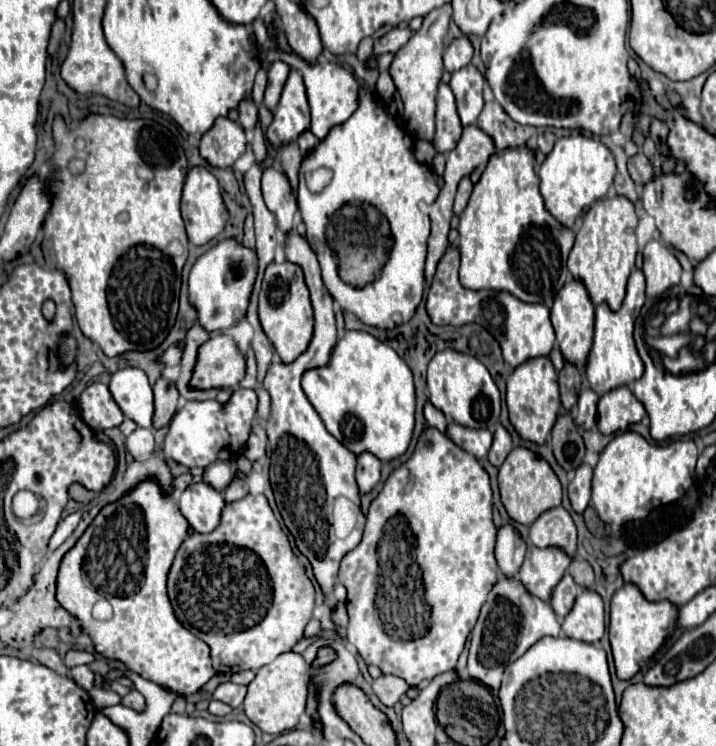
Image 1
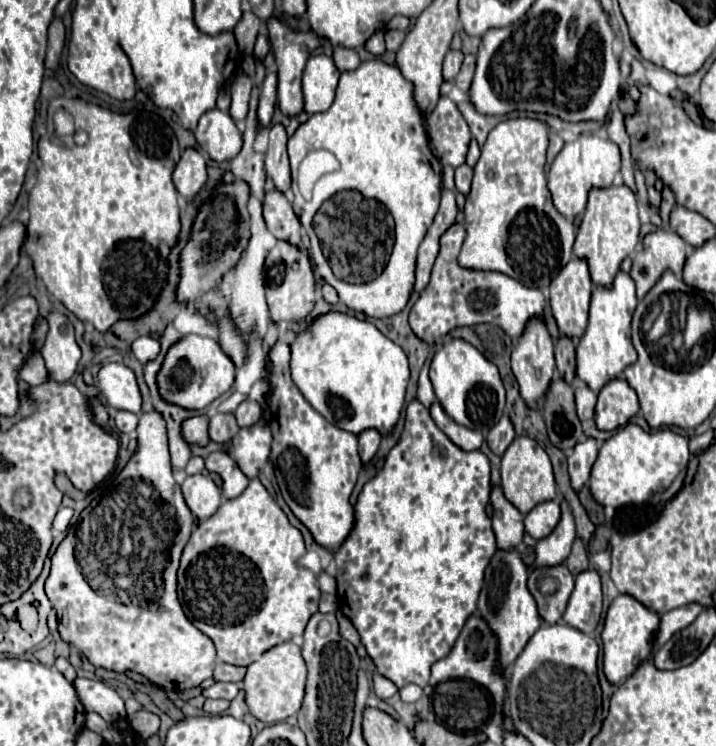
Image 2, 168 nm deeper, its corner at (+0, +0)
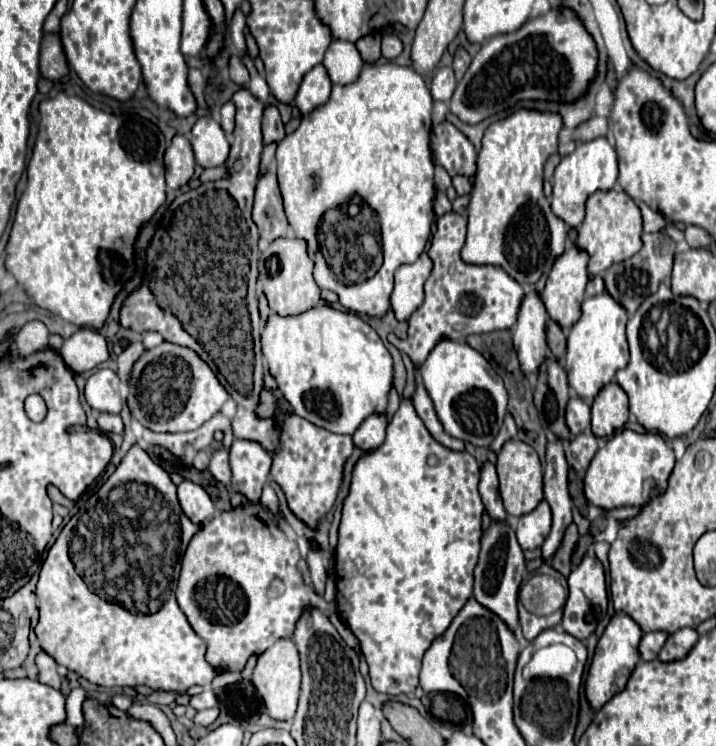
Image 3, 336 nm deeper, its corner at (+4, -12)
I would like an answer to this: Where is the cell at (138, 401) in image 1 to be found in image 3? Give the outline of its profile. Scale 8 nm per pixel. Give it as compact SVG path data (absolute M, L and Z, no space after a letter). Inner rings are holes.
M102 368L88 378L84 396L86 396L86 402L98 412L108 412L108 414L122 412L124 400L122 400L120 378L110 368Z

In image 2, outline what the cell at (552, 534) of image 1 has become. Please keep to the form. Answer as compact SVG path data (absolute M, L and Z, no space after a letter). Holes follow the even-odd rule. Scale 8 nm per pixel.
M546 500L546 502L540 502L524 516L524 530L532 538L540 540L556 528L558 520L560 520L560 504L556 500Z

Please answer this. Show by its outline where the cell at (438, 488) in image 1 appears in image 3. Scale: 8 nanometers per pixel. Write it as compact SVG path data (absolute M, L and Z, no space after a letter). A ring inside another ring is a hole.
M410 398L400 402L398 412L394 414L392 422L388 424L384 444L376 452L364 454L354 468L350 494L344 500L342 520L340 520L340 528L338 528L336 558L334 558L334 570L336 570L334 574L336 574L336 586L338 586L336 608L338 608L338 616L348 624L352 634L358 638L360 650L362 650L368 666L370 666L372 686L380 694L398 696L398 694L410 694L418 688L418 674L420 674L420 664L422 664L424 652L430 648L430 644L436 638L444 636L444 632L448 630L448 624L452 624L452 620L456 618L460 608L472 598L474 568L476 568L476 560L478 560L478 554L480 554L480 536L482 536L480 524L482 524L482 512L484 512L480 492L478 492L478 484L480 484L480 466L478 466L476 458L470 456L468 452L448 450L440 442L436 442L430 436L430 432L424 428L424 422L418 418L416 408L414 408Z

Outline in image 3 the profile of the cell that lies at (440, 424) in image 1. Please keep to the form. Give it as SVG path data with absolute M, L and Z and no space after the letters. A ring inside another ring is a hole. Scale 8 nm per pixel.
M448 212L438 218L438 230L432 236L432 246L428 256L434 268L424 284L426 298L422 306L408 318L408 338L400 340L394 334L388 341L404 354L408 354L416 368L424 364L428 352L442 340L462 340L470 334L484 334L494 330L510 330L516 324L520 304L526 296L524 288L512 280L502 268L496 266L470 266L460 260L460 250L466 238L466 218Z

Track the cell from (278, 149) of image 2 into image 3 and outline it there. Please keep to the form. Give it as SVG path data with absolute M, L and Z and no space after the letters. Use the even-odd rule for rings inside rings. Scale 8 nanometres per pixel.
M266 106L264 120L262 120L262 132L264 132L264 144L272 144L272 142L278 144L280 140L284 140L284 124L280 120L276 106Z

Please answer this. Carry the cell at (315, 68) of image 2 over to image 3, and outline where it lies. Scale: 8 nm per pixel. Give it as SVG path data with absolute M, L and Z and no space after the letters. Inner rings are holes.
M318 64L304 76L300 90L294 98L294 104L300 110L300 114L308 114L314 108L326 104L330 98L330 92L332 92L330 76L328 76L326 68L322 64Z

